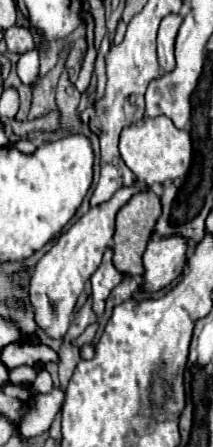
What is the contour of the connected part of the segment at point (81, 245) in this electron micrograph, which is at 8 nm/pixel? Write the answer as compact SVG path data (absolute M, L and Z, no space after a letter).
M136 185L118 189L110 201L92 207L92 209L90 209L86 215L82 215L68 231L64 231L64 233L56 239L56 243L52 245L52 249L38 261L38 265L36 265L36 269L34 269L34 275L32 275L32 279L30 279L30 305L32 305L32 309L34 309L34 321L36 321L36 325L38 325L48 337L60 339L60 337L66 335L68 325L70 325L70 315L72 315L72 311L74 311L74 305L76 305L78 295L80 295L82 289L84 289L86 279L90 279L90 275L98 269L106 247L112 245L116 213L118 213L118 209L124 207L124 205L130 201L130 197L132 197L134 193L138 193L138 191L142 191L142 189L138 189Z

